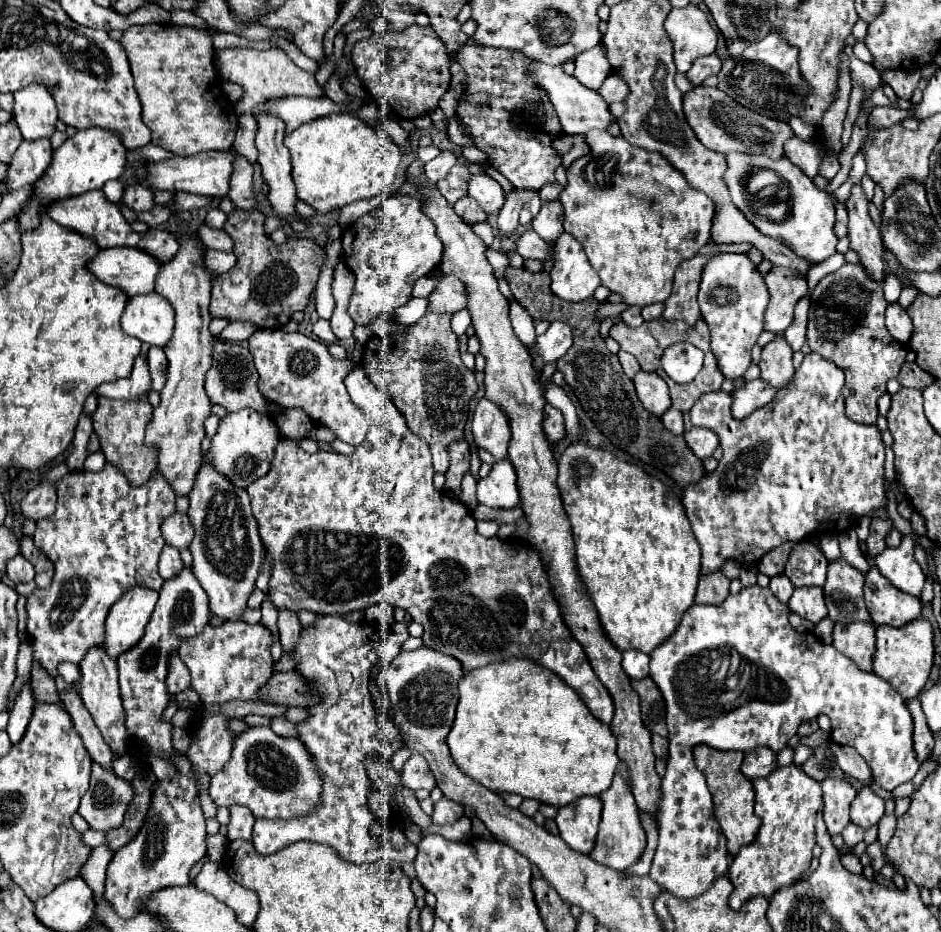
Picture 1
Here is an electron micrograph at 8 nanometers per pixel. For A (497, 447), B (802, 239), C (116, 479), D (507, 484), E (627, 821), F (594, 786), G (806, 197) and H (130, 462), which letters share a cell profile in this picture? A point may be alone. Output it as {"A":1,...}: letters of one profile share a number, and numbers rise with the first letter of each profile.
{"A":1,"B":2,"C":3,"D":4,"E":5,"F":6,"G":2,"H":7}

